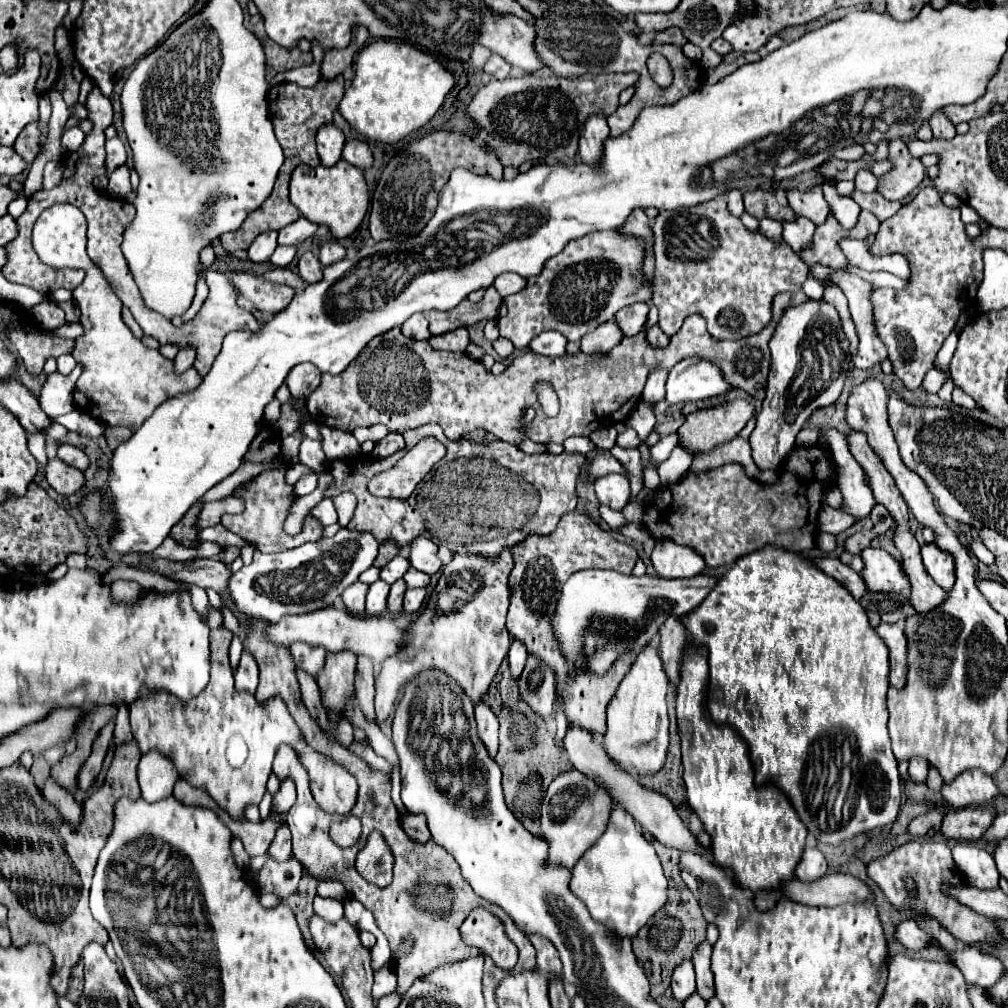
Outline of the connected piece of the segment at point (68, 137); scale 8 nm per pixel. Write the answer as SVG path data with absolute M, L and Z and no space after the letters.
M78 126L69 128L62 135L62 147L68 152L75 152L82 145L85 137L85 133Z

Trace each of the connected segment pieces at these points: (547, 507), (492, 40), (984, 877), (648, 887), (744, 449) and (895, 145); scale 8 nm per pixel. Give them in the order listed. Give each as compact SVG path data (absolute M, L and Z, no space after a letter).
M423 425L405 431L405 449L385 459L373 461L371 455L359 453L357 457L353 455L347 459L335 459L327 465L333 481L323 497L332 498L337 493L336 489L351 491L357 497L357 509L349 529L369 529L369 533L373 533L379 541L389 537L395 539L399 547L405 547L415 537L423 535L433 543L437 541L437 545L449 547L453 553L469 551L497 555L505 547L513 547L529 535L549 535L557 527L561 515L573 511L577 505L575 481L579 469L585 465L585 455L525 455L505 441L483 445L467 439L447 443L445 459L415 487L409 499L395 501L369 495L369 479L377 475L377 471L393 467L393 463L397 463L397 459L423 437L435 437L441 443L447 441L441 433L441 427Z
M487 11L481 19L477 43L499 53L509 65L533 73L541 69L541 63L533 51L535 31L529 23L515 15L493 15Z
M965 841L955 843L951 851L957 871L969 885L979 889L999 887L999 871L991 853Z
M613 809L607 831L583 853L573 867L573 893L587 905L597 923L613 927L621 937L633 937L667 899L667 879L653 845L643 837L635 819L623 809Z
M735 437L727 443L721 443L713 451L705 451L705 453L695 455L691 471L707 471L707 469L715 469L715 467L725 465L725 463L741 463L745 467L747 475L753 479L757 479L757 475L761 475L761 469L751 459L749 441L745 441L741 437Z
M891 141L889 159L893 159L893 171L889 171L885 179L879 179L879 193L889 201L903 201L925 179L925 165L907 153L907 147L903 141Z

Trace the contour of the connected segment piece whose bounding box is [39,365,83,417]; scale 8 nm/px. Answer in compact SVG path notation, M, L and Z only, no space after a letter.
M77 365L69 377L53 373L45 379L39 403L49 417L59 417L73 411L73 389L75 389L77 377L81 375L81 369L83 367Z

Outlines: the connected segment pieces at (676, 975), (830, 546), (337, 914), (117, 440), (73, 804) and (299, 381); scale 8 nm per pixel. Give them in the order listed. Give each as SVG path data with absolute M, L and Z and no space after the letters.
M687 959L683 963L679 963L673 971L671 977L671 989L673 989L673 997L677 1001L685 1001L693 991L695 991L695 979L693 979L693 963Z
M819 533L819 537L817 537L817 547L819 547L821 551L833 553L835 547L837 547L837 539L835 539L835 535L831 535L831 533Z
M315 897L313 899L313 911L317 917L335 923L343 919L343 903L337 899L325 899L325 897Z
M105 427L105 439L107 439L107 445L109 449L115 449L117 445L125 443L133 433L129 429L123 429L123 427Z
M53 779L45 781L43 795L45 795L45 799L49 799L55 805L55 809L61 815L65 815L65 819L69 819L69 821L81 819L81 805L73 799L73 795L67 789L61 789Z
M301 363L293 367L285 379L291 395L297 399L307 399L311 391L319 387L319 381L321 381L321 371L311 363Z

